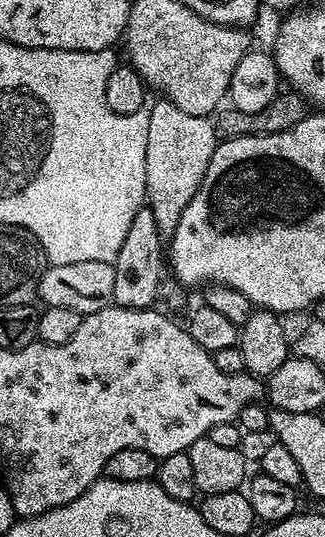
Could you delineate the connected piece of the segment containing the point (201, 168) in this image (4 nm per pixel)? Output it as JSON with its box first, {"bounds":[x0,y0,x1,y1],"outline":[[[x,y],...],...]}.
{"bounds":[145,98,216,238],"outline":[[[158,98],[153,104],[154,101],[148,108],[145,203],[152,210],[158,231],[169,238],[180,222],[180,214],[184,214],[196,190],[200,190],[200,182],[204,182],[208,162],[216,147],[216,133],[207,117],[184,114],[184,110],[171,100]]]}

